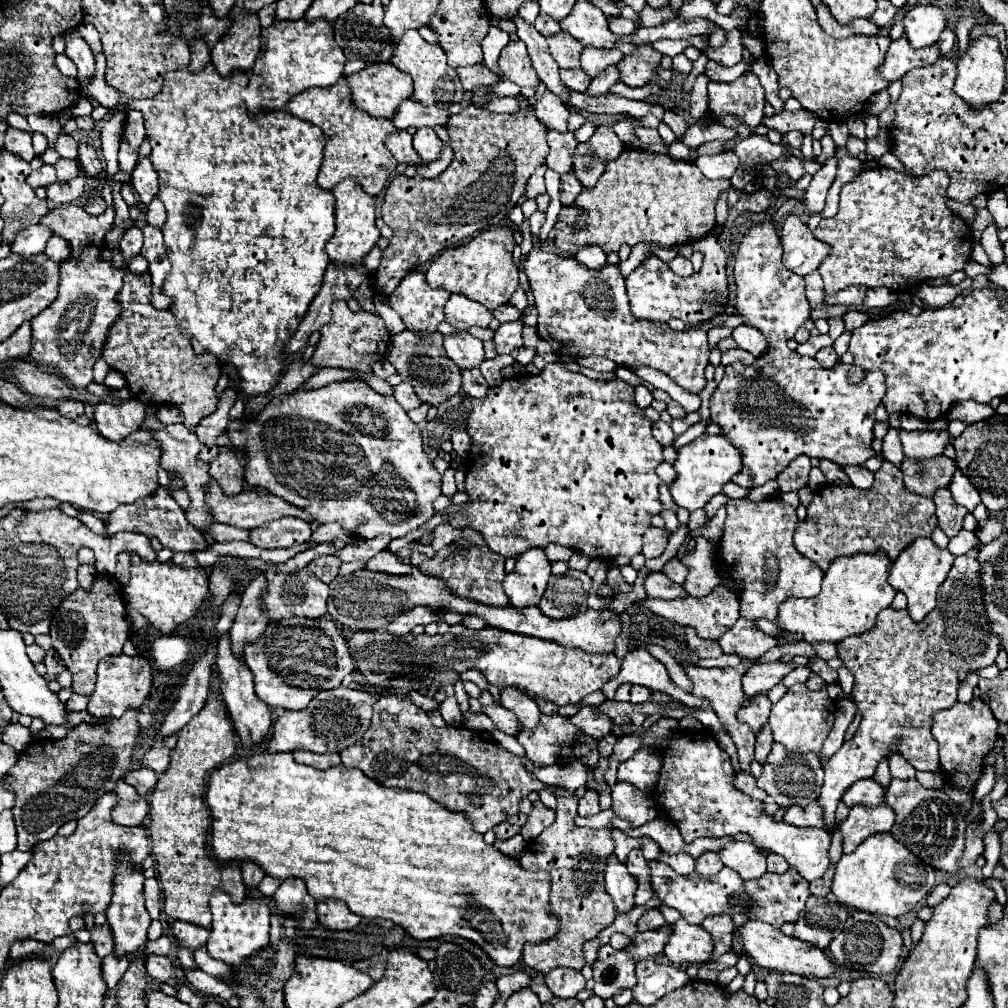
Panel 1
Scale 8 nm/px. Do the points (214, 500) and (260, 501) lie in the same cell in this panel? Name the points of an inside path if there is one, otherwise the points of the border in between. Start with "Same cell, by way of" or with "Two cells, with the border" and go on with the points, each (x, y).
Same cell, by way of (238, 510)

